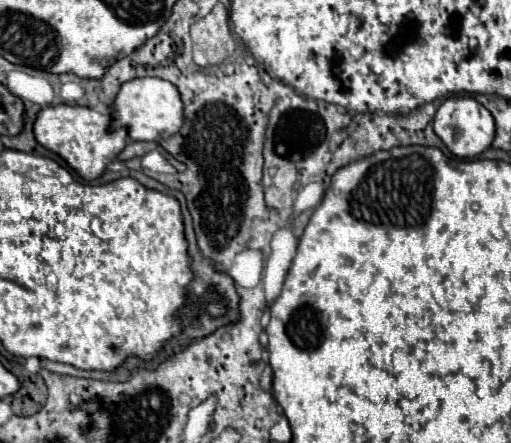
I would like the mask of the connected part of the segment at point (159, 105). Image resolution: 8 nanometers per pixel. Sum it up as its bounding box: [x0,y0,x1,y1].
[113,78,183,142]

